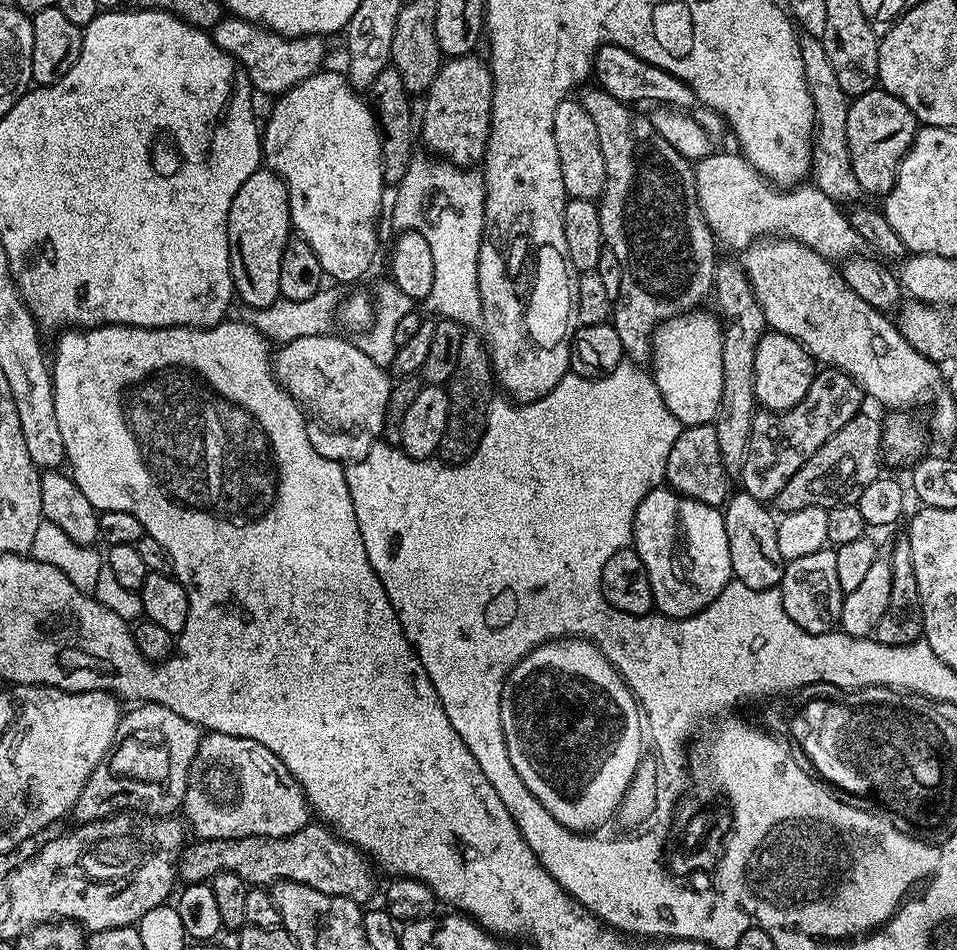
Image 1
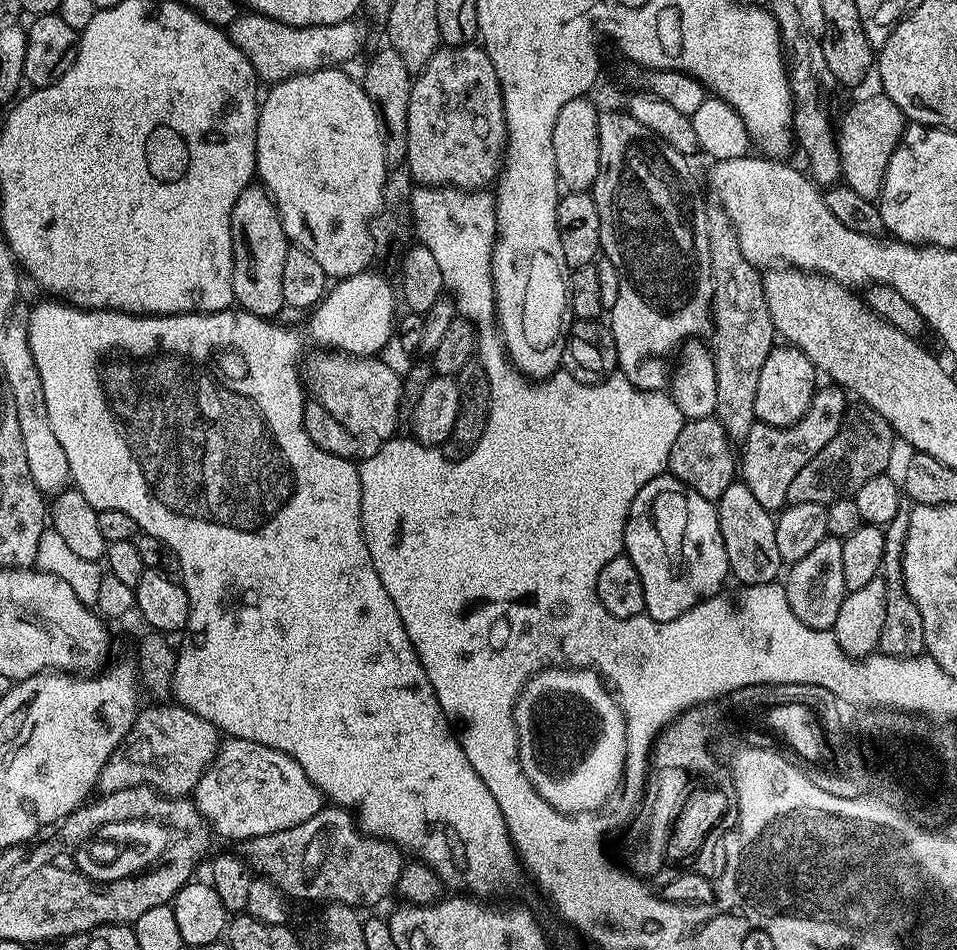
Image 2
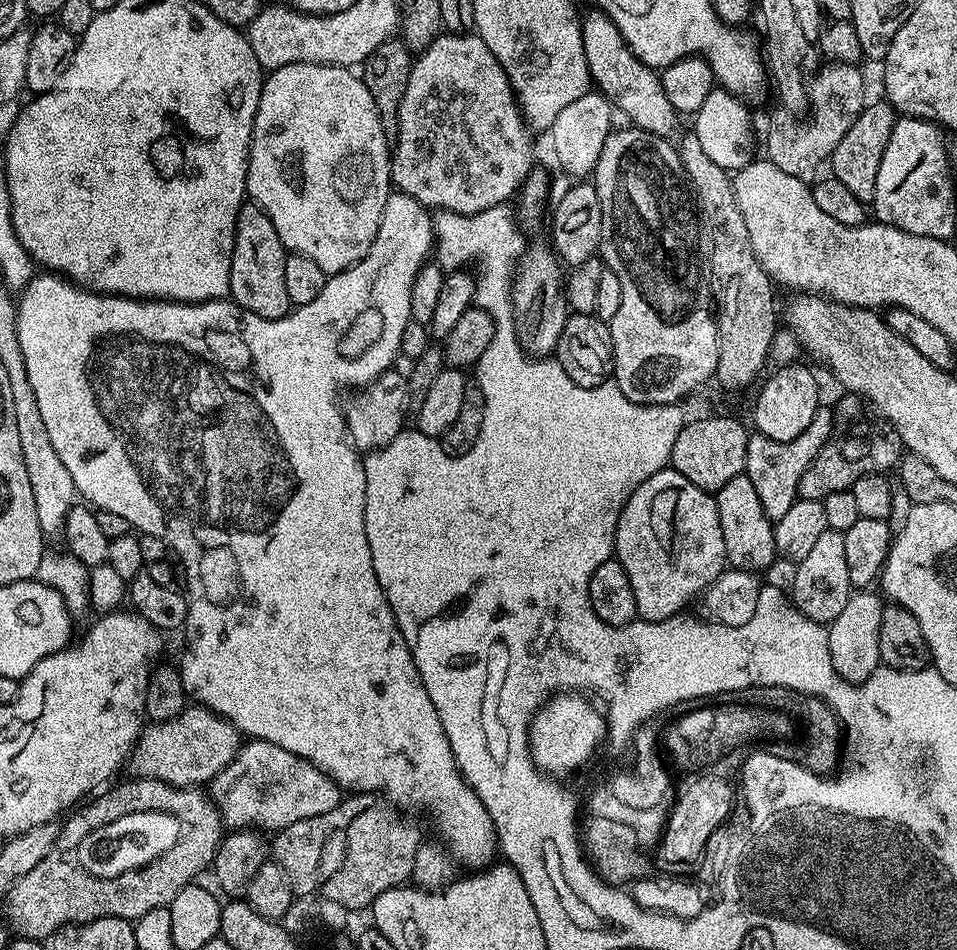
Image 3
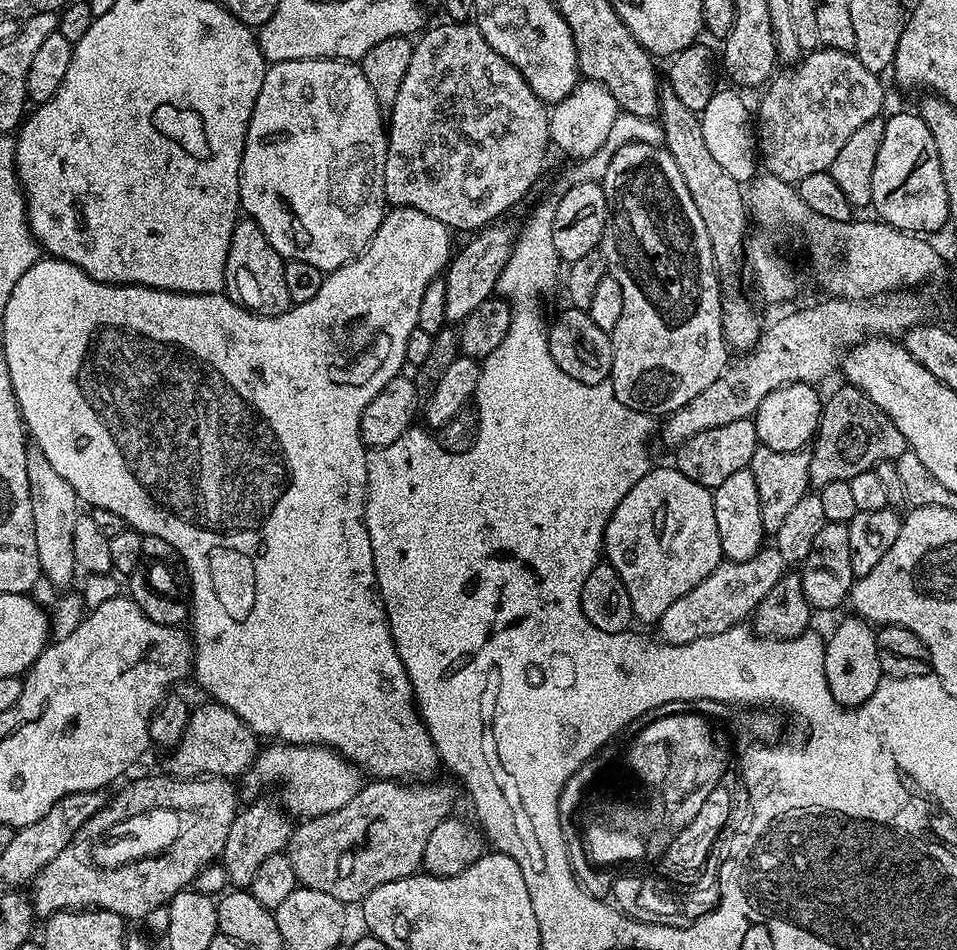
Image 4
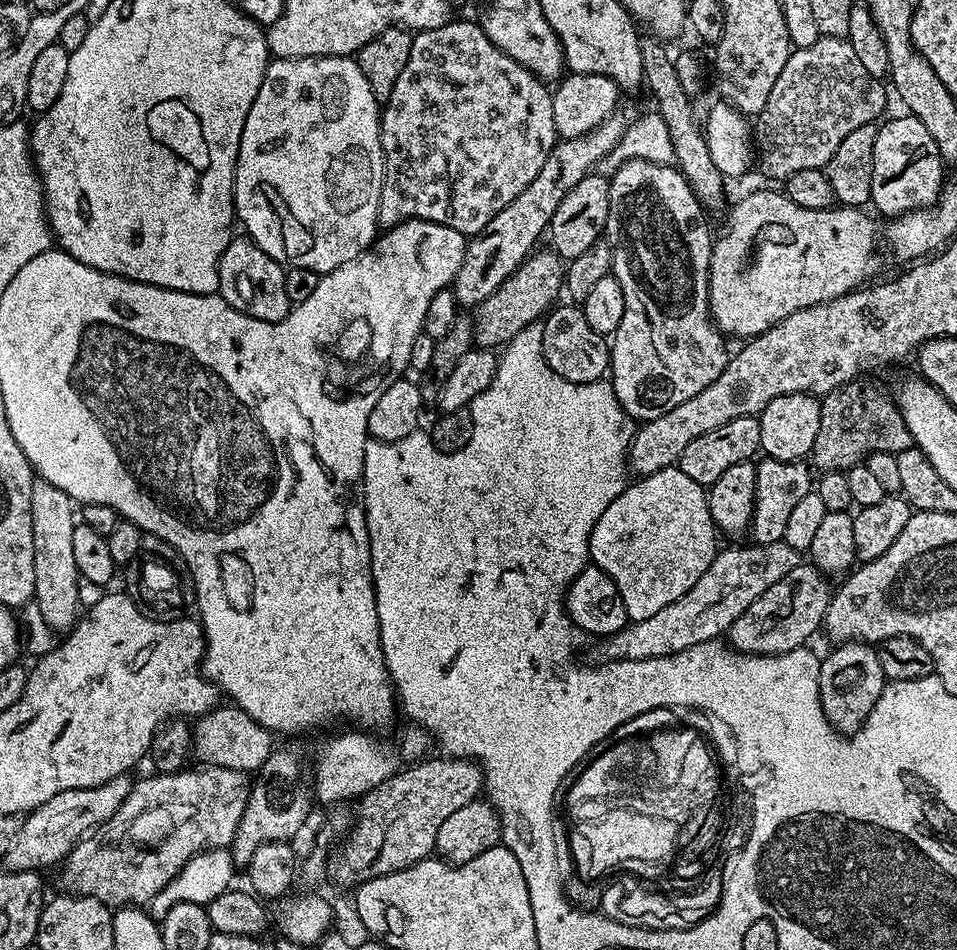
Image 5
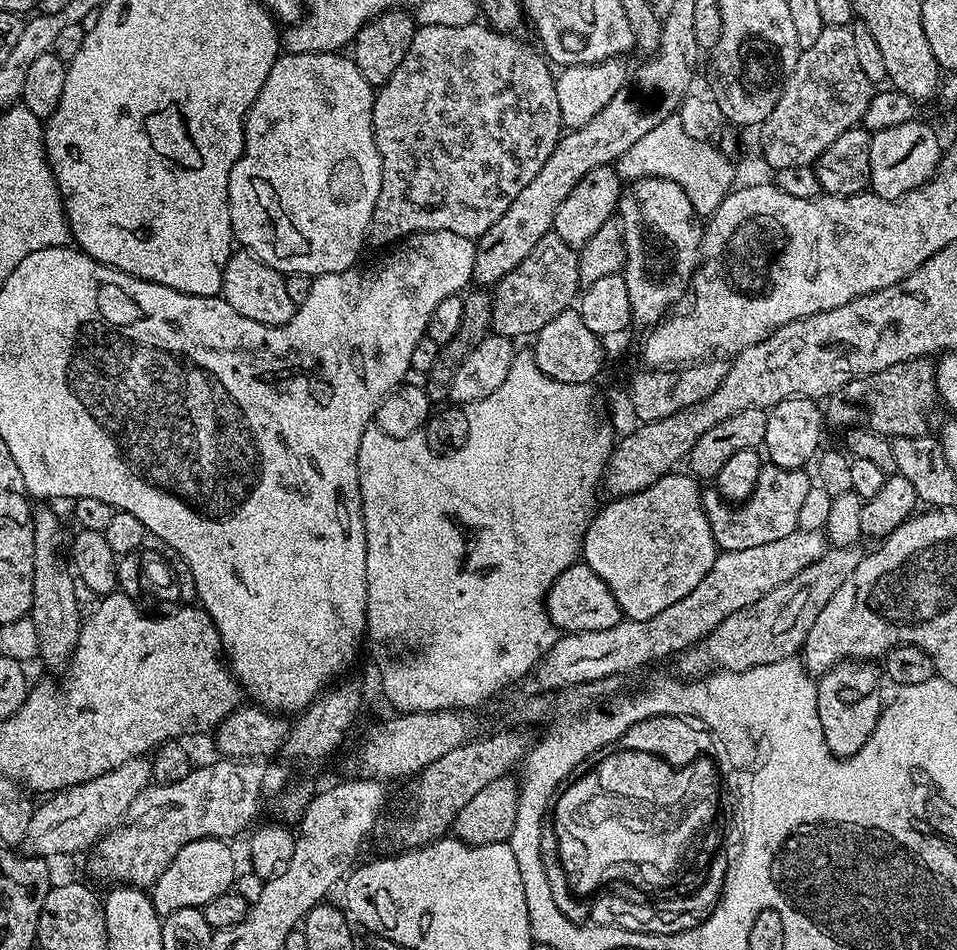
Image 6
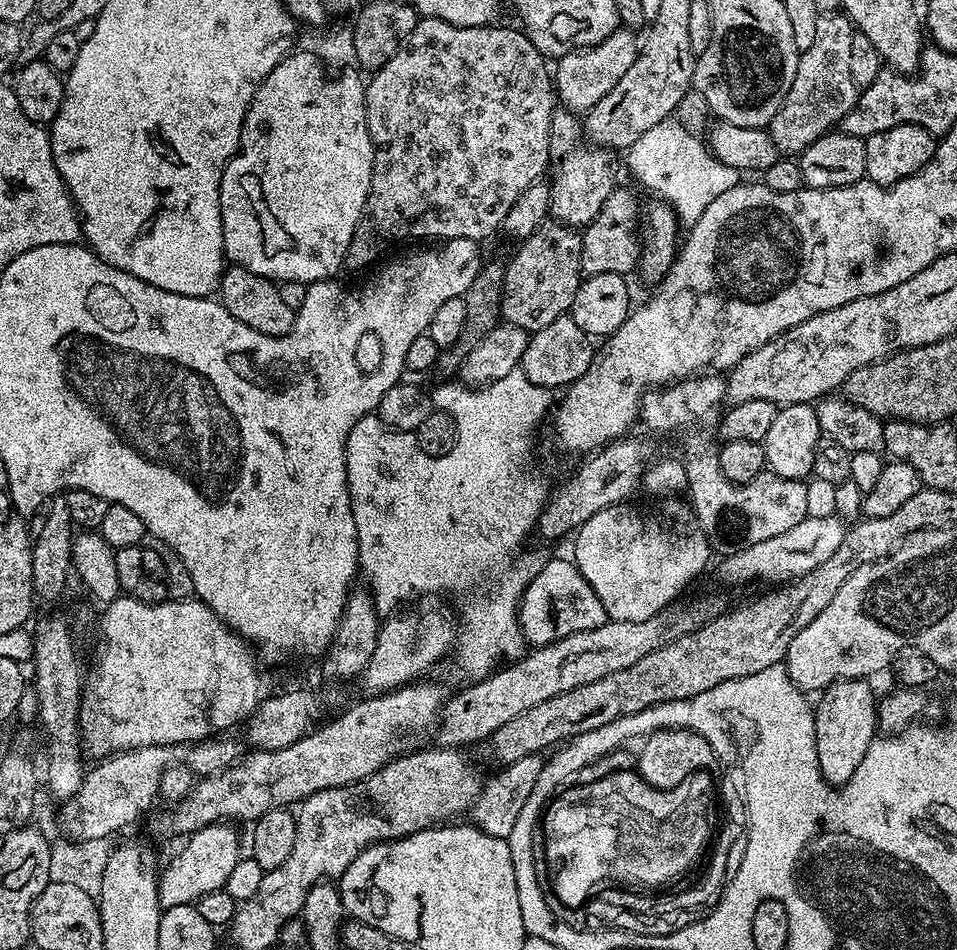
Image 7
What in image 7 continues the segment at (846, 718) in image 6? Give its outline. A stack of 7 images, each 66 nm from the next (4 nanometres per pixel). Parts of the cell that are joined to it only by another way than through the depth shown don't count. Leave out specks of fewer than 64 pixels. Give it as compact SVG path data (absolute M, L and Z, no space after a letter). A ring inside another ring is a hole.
M867 679L838 680L819 693L820 705L815 705L816 749L818 766L825 780L833 786L842 786L866 758L873 740L878 736L878 696L872 693Z

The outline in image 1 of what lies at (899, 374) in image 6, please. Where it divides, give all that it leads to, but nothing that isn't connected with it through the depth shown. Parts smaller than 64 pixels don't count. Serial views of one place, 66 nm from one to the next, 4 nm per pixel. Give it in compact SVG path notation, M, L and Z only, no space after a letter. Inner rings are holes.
M861 414L850 418L838 434L834 434L823 446L819 448L778 490L774 501L777 513L793 512L794 510L806 510L806 506L818 506L830 509L843 504L855 504L856 499L881 475L882 468L882 434L884 429L879 419Z

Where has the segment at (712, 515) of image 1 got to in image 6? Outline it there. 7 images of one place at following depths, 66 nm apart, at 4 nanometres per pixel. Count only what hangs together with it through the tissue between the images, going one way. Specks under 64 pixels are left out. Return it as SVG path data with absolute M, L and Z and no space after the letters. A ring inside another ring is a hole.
M676 475L658 478L653 484L646 486L646 490L609 499L609 504L605 508L603 505L593 515L584 535L583 563L588 564L590 570L594 570L598 578L602 578L602 582L606 582L621 613L629 620L654 618L654 614L662 614L666 606L674 606L678 598L686 598L686 594L690 594L690 590L694 590L694 586L698 586L698 582L706 578L718 555L714 542L714 524L708 521L704 504L700 501L701 485L691 475Z

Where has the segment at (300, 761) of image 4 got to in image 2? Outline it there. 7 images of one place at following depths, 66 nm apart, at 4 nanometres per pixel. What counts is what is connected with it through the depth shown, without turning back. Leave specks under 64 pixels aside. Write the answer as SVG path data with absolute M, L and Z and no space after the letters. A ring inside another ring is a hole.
M228 738L196 784L194 806L217 837L243 842L262 834L290 830L325 807L324 793L306 778L306 770L286 754L258 742Z

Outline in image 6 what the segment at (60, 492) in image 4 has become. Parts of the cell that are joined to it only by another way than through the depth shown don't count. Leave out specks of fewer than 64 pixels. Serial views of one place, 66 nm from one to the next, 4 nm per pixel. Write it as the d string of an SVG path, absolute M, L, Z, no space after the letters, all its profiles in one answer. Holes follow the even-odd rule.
M40 506L32 513L32 529L34 530L34 594L32 595L32 610L30 618L34 622L34 630L38 630L39 659L44 660L48 668L67 669L68 661L72 659L78 644L78 634L82 623L82 606L74 598L73 573L69 565L60 557L60 520L51 512L51 507Z

